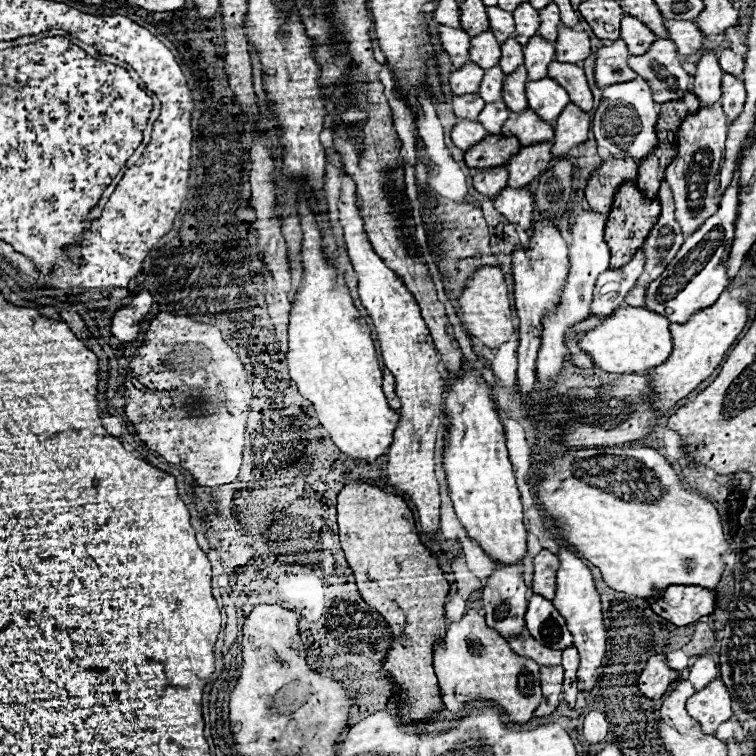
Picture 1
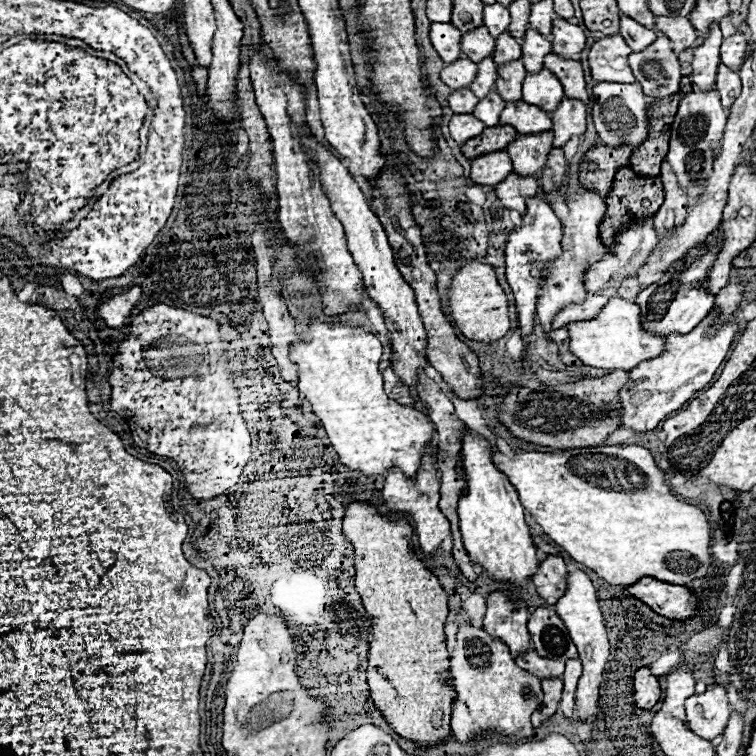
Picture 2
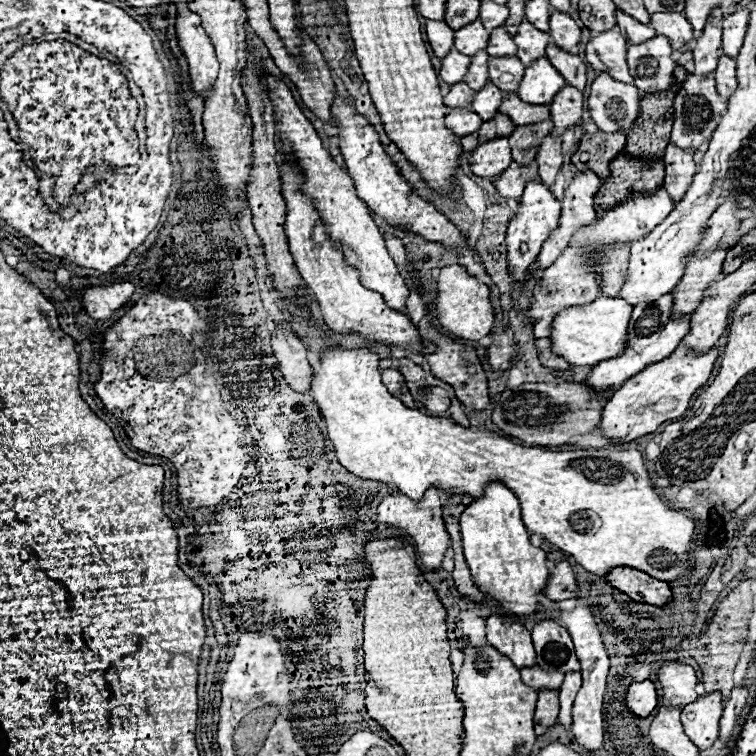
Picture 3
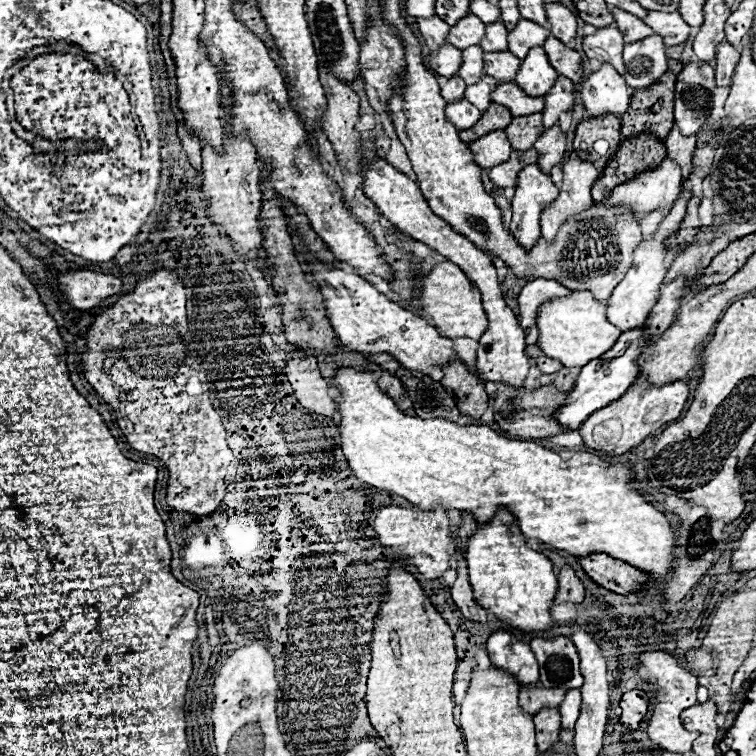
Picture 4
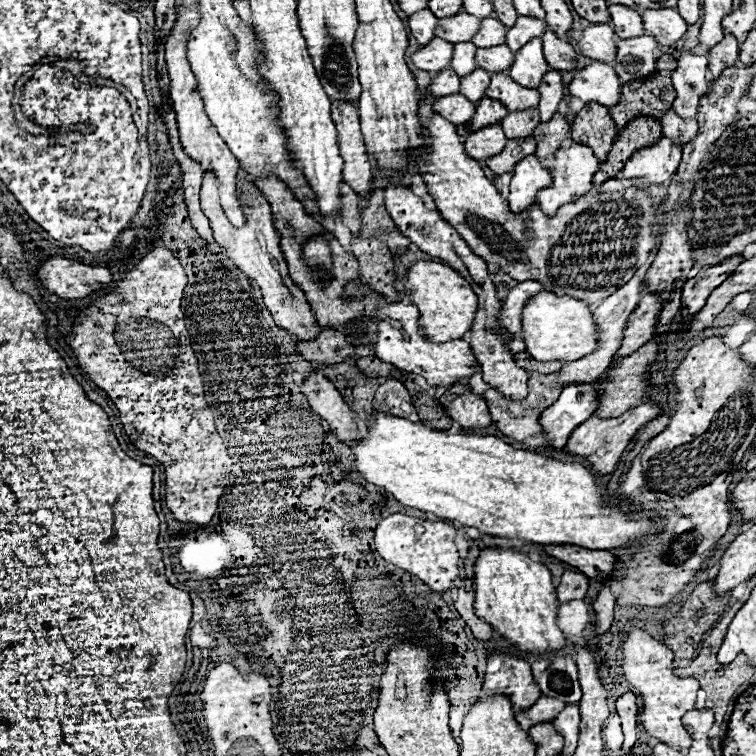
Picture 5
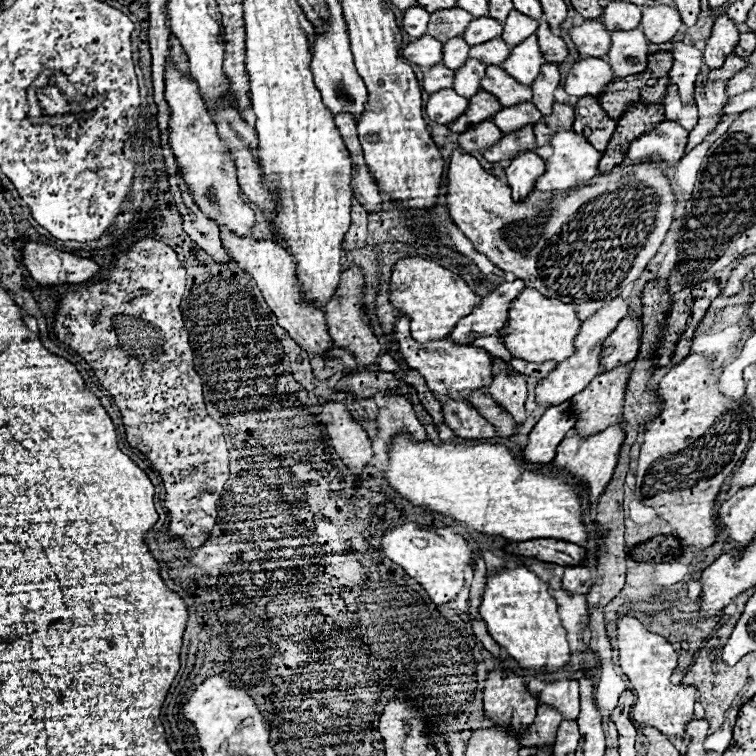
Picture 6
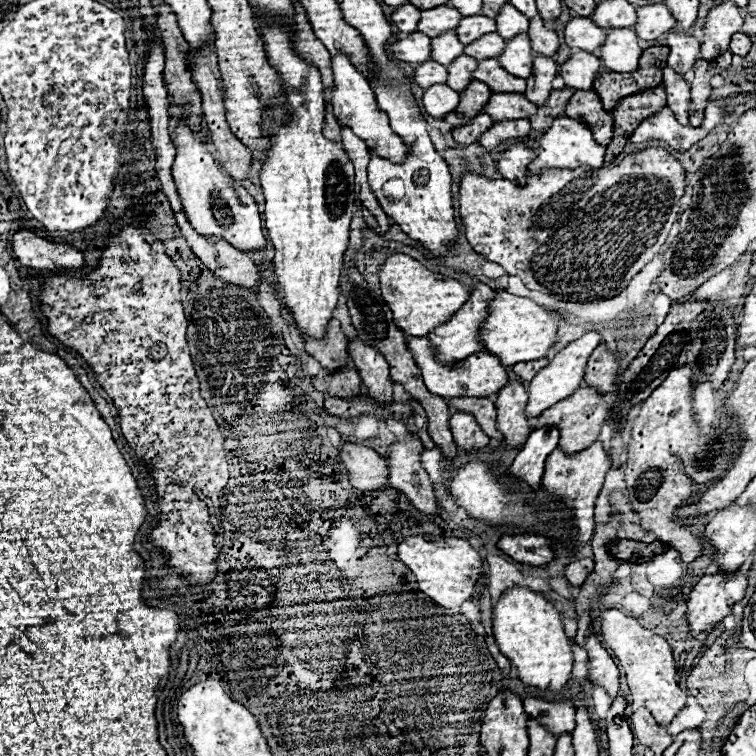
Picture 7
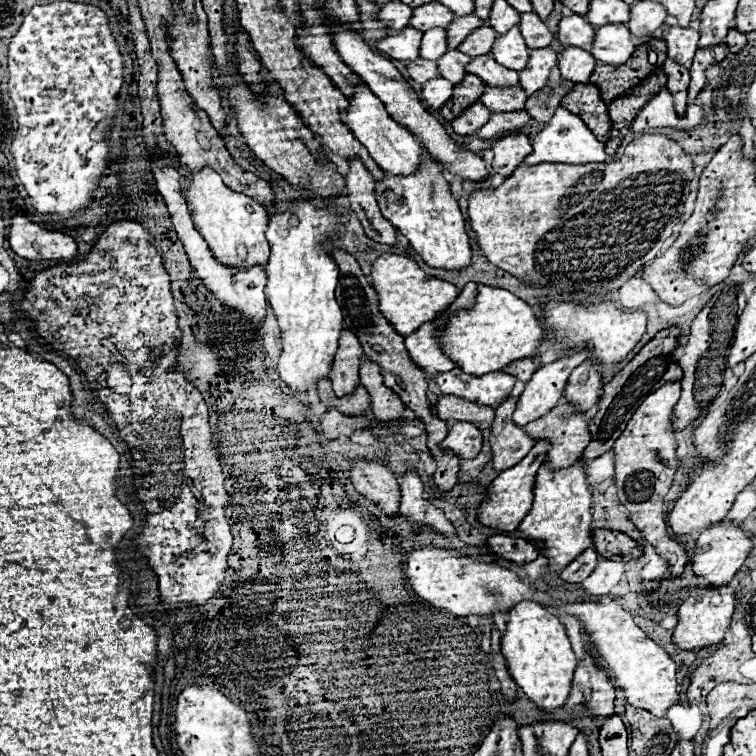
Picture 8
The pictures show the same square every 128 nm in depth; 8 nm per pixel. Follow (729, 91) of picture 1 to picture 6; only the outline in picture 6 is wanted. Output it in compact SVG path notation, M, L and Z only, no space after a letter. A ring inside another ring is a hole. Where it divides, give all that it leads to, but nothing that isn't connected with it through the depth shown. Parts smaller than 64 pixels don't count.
M718 14L714 18L712 34L710 34L710 38L706 42L706 50L704 50L706 66L712 70L720 68L724 64L724 60L734 54L738 36L740 36L738 24L732 24L732 20L728 20L728 14Z

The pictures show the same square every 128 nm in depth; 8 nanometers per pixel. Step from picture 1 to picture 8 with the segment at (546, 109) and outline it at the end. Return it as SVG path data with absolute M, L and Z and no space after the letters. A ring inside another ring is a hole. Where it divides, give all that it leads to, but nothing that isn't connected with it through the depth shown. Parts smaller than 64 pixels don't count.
M512 26L506 34L500 34L492 46L490 56L510 70L524 70L528 62L528 46L522 40L520 28Z

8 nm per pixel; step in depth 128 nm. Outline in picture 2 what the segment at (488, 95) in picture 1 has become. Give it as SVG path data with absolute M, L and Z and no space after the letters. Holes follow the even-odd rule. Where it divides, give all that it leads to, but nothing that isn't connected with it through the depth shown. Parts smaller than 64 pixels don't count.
M488 56L488 60L480 60L480 64L478 64L478 74L476 74L476 80L470 84L470 90L472 90L478 98L484 98L484 96L494 88L494 82L496 82L496 64L494 64L494 60Z

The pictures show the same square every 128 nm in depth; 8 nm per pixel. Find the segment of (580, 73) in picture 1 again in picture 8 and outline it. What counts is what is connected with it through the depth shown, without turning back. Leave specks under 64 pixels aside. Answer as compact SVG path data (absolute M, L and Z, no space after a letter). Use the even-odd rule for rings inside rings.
M534 12L520 16L520 30L528 48L546 48L552 42L552 32Z

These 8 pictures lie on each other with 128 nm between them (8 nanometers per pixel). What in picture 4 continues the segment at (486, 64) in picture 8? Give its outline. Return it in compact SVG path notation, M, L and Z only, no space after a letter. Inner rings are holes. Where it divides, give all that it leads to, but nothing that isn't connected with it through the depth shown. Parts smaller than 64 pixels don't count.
M514 82L498 84L492 90L492 102L506 106L512 112L512 116L528 116L544 110L544 98L524 96L524 92L520 92L520 88Z

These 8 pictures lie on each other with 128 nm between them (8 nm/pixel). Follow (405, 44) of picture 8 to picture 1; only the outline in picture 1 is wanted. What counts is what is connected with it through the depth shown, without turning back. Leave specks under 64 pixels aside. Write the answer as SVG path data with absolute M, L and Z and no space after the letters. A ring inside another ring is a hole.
M468 62L468 64L464 64L464 68L458 68L450 74L450 88L456 96L478 92L482 76L484 76L484 70L476 64Z

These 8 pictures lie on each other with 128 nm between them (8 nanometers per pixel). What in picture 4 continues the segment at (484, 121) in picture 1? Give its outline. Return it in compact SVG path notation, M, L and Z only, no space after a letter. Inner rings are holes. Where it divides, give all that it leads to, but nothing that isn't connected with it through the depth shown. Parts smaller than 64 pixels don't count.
M482 76L476 84L470 84L470 86L466 86L466 90L464 90L464 98L468 100L468 102L472 102L478 110L486 110L488 108L488 104L492 102L490 100L490 92L492 92L492 88L496 88L496 80L492 80L492 76Z

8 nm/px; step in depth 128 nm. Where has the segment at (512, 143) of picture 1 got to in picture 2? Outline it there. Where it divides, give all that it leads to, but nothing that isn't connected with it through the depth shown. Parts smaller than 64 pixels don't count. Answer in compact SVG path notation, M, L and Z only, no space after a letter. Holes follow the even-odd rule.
M498 124L496 128L486 128L480 136L476 136L474 140L468 140L468 148L472 150L466 150L466 144L462 146L462 152L466 158L478 158L482 154L488 154L488 152L496 152L496 150L504 150L508 146L508 142L512 142L516 138L516 130L512 126L502 126Z

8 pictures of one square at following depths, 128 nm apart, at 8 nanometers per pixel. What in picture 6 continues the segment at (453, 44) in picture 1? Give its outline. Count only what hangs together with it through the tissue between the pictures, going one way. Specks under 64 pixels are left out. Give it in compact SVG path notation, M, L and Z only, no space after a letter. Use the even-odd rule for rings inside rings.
M420 6L408 8L408 10L404 10L402 28L404 28L404 32L406 32L408 36L420 38L420 36L426 34L428 18L430 18L430 12L424 12L424 8L420 8Z

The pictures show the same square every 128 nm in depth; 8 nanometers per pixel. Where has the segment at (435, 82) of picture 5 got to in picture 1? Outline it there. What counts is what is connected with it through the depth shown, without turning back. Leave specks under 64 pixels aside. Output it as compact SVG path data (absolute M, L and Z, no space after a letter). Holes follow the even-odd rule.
M472 94L472 96L454 96L452 98L452 108L454 114L458 118L468 118L468 120L476 120L478 114L484 108L484 100L480 100L480 96Z

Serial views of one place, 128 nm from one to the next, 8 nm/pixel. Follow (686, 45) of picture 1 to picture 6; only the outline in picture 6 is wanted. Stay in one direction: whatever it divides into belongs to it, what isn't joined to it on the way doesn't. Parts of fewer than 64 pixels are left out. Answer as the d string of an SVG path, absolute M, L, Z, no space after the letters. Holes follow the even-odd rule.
M646 6L642 8L642 22L640 22L644 36L654 42L670 42L672 36L682 26L680 14L672 6Z

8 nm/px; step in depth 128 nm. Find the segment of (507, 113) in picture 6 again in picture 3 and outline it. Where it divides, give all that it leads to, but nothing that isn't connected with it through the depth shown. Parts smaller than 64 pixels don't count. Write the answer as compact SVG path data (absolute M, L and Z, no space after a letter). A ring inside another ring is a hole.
M542 120L542 122L536 122L536 124L528 124L528 126L518 126L508 136L514 162L528 164L528 162L536 160L536 152L540 148L542 140L546 136L550 136L550 130L552 130L550 120Z

